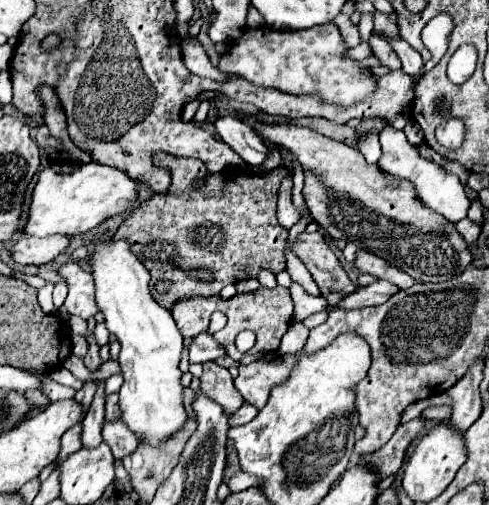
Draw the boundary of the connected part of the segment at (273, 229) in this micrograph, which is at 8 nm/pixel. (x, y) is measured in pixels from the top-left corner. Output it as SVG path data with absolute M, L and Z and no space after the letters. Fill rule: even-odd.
M155 152L153 164L160 168L170 164L171 184L167 196L153 194L137 208L133 208L115 232L115 238L131 240L131 250L151 272L149 290L159 306L171 312L177 300L187 300L195 296L217 296L223 286L237 284L247 278L257 278L261 270L271 270L273 274L279 274L287 268L285 242L289 232L277 222L277 190L281 186L281 180L287 176L287 168L275 168L265 176L245 170L209 174L203 162L197 162L193 158L177 158L165 152ZM199 178L205 178L205 184L201 188L195 188L193 184Z

